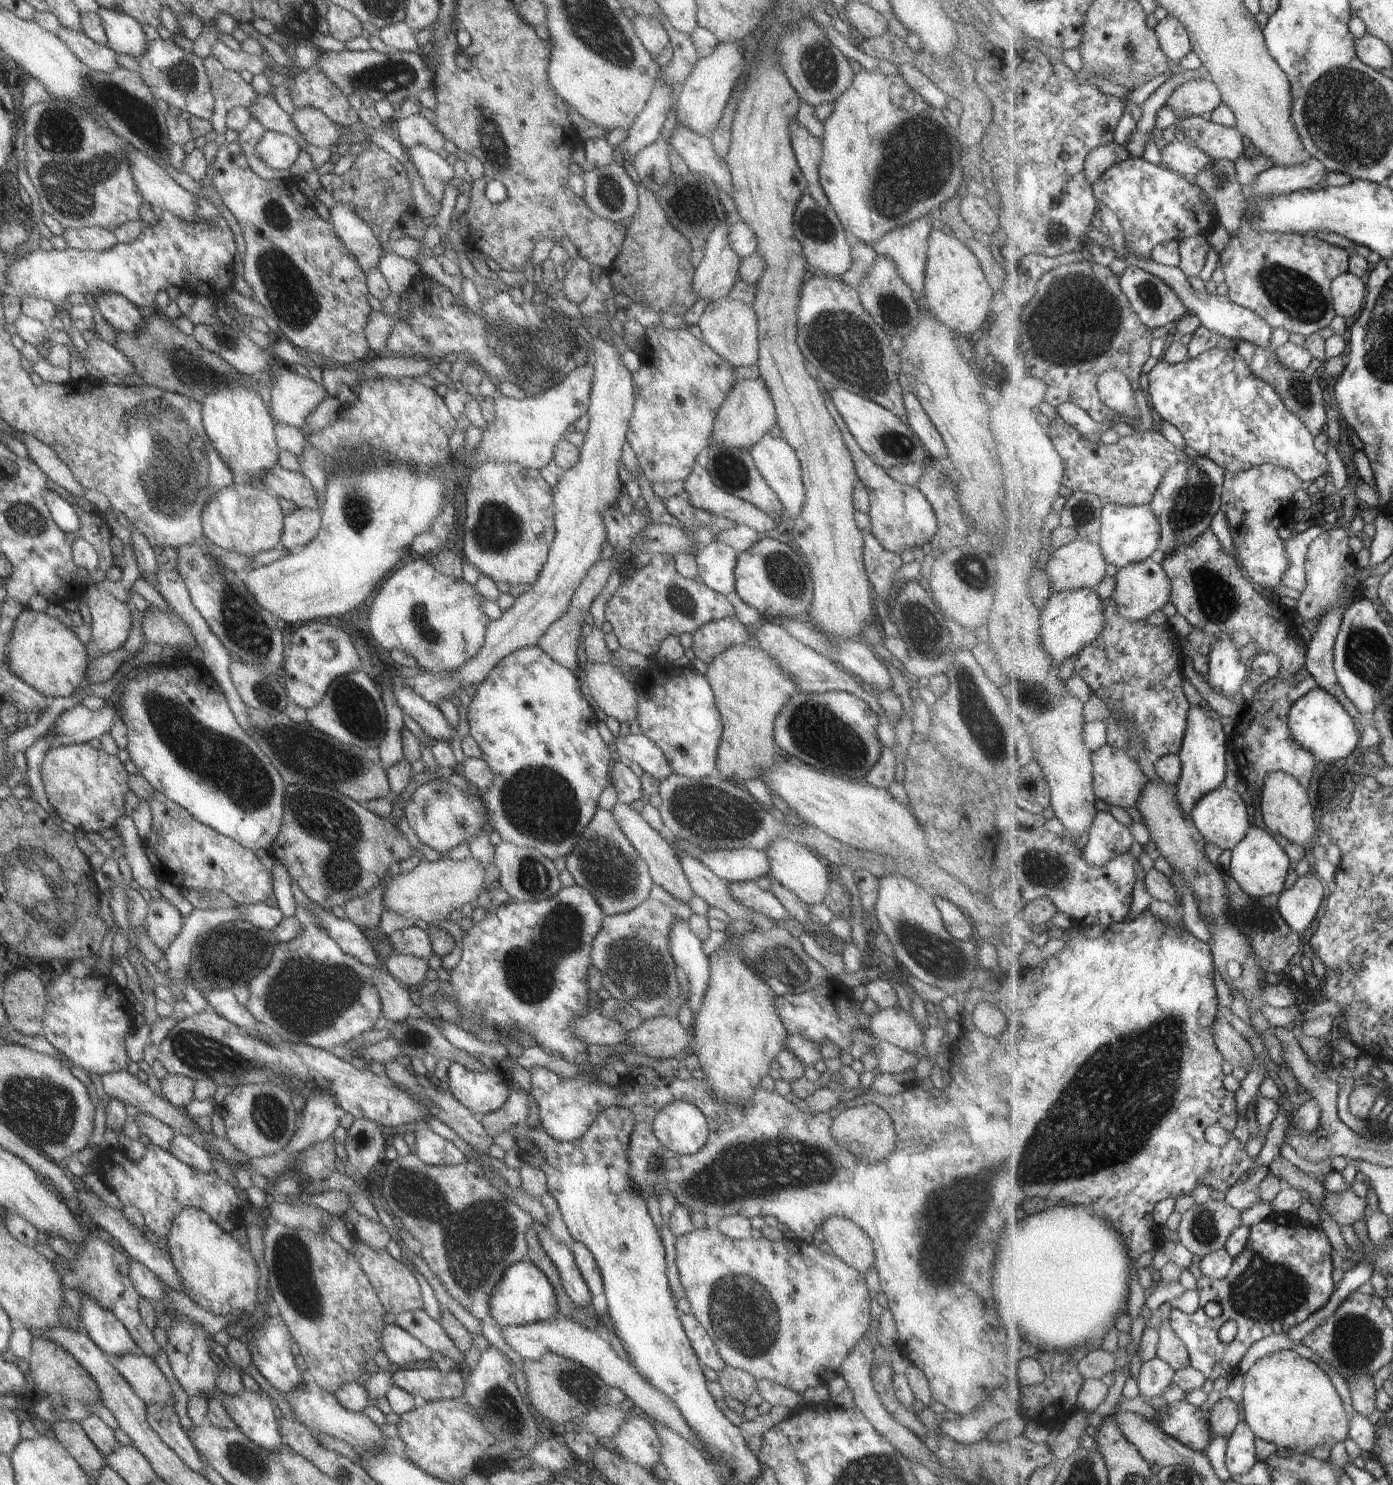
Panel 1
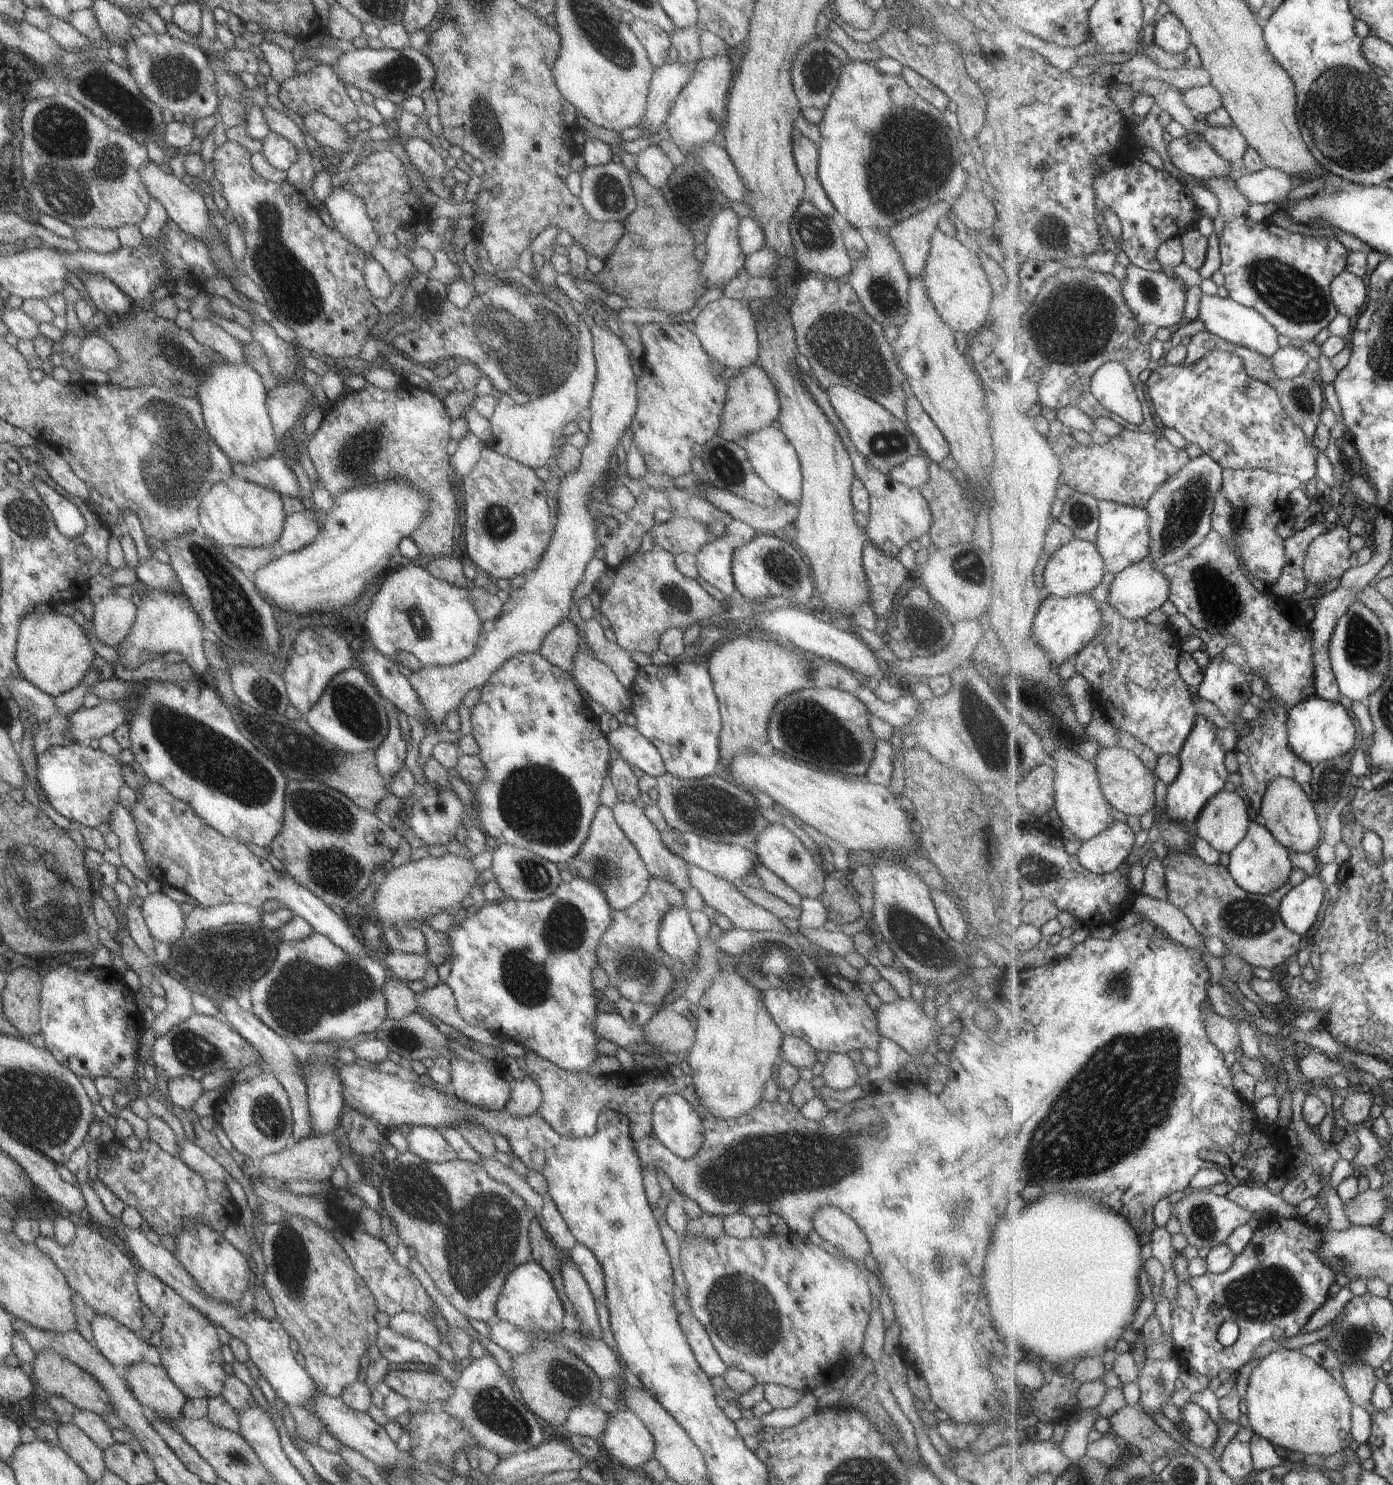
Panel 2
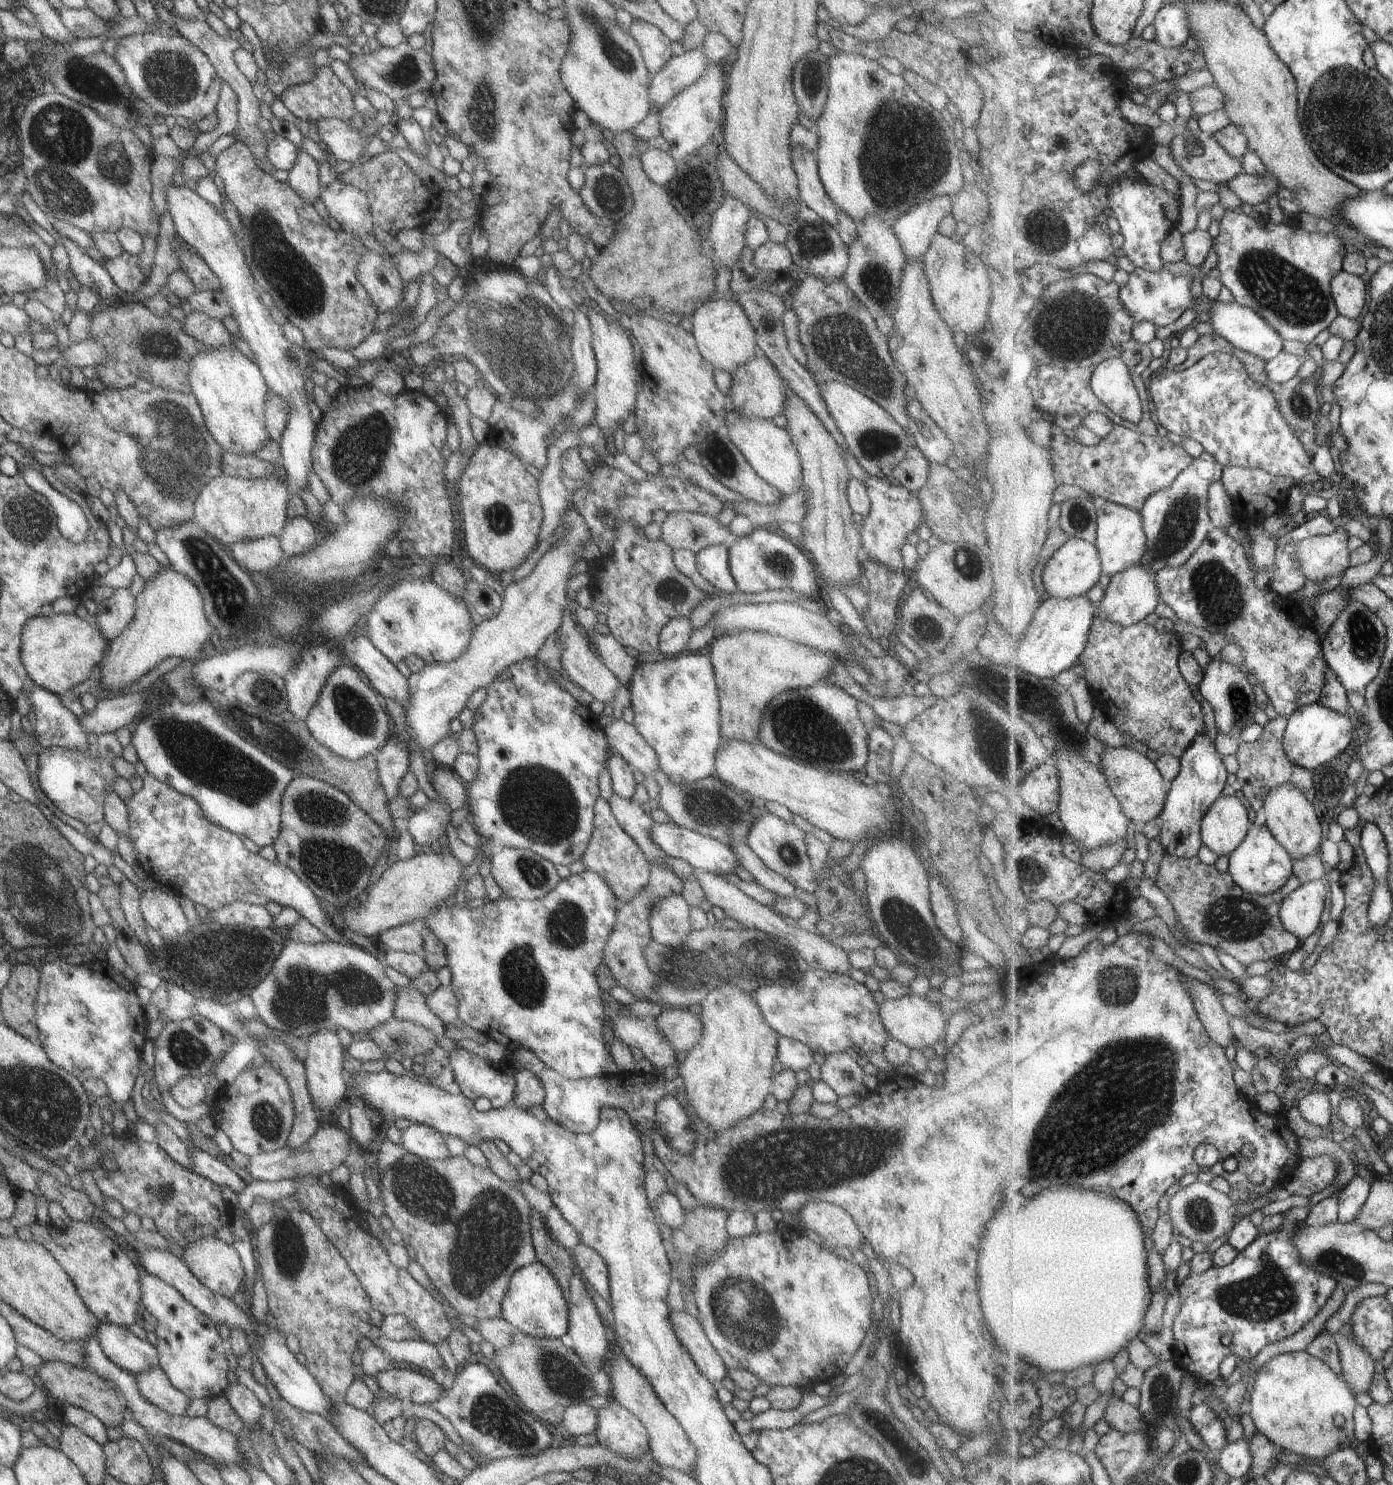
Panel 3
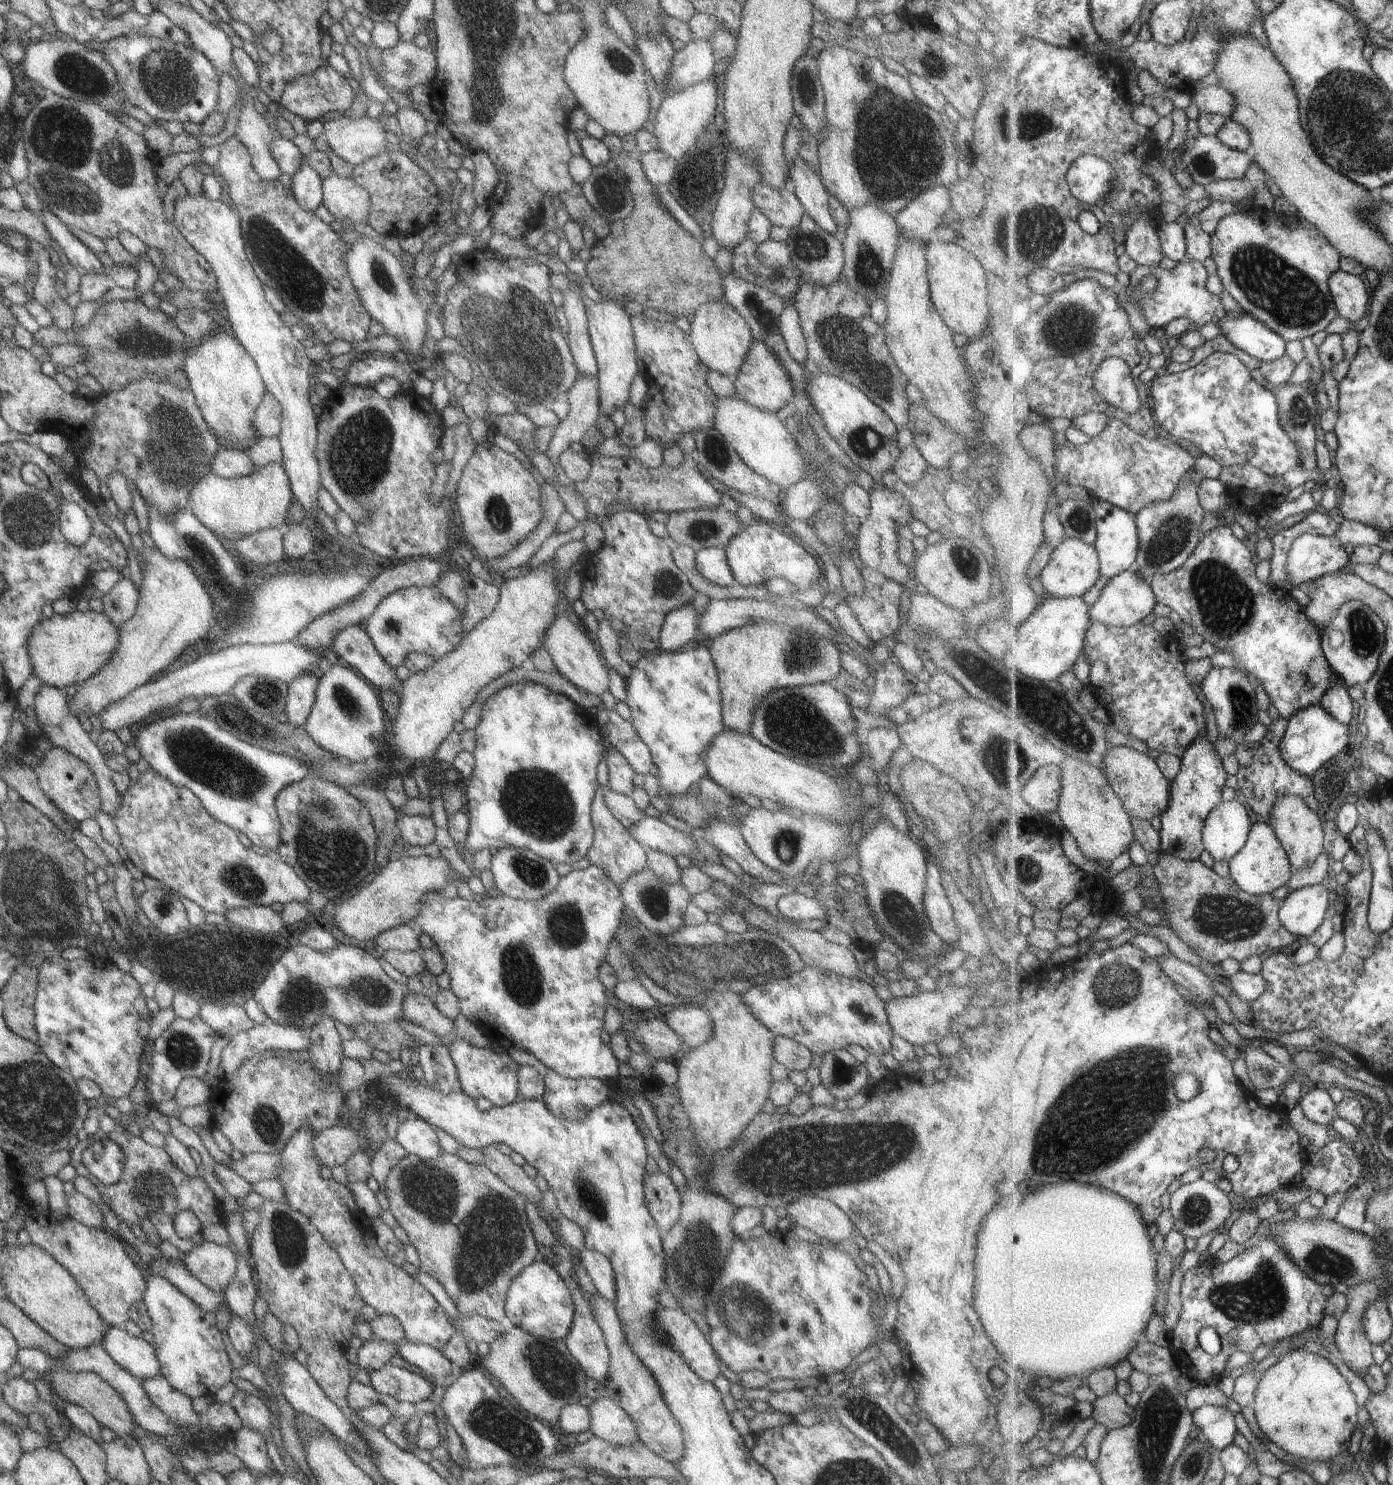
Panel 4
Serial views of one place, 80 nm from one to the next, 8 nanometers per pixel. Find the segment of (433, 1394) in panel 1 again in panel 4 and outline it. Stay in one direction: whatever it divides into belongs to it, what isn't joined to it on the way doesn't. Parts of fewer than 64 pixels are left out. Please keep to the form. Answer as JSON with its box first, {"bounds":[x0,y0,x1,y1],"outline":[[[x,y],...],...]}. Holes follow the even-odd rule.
{"bounds":[367,1363,433,1403],"outline":[[[389,1363],[376,1370],[367,1370],[370,1386],[379,1394],[388,1394],[395,1401],[419,1403],[432,1393],[433,1386],[405,1368],[397,1368]]]}

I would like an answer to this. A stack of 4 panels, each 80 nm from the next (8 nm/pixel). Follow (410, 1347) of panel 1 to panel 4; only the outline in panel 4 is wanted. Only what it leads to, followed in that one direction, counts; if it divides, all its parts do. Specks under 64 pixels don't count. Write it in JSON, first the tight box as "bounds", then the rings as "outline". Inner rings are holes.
{"bounds":[395,1340,457,1379],"outline":[[[403,1340],[403,1344],[397,1346],[395,1352],[407,1364],[419,1368],[419,1370],[425,1372],[427,1376],[431,1376],[433,1379],[438,1376],[445,1378],[449,1373],[457,1372],[451,1362],[446,1360],[437,1349],[431,1346],[409,1344],[409,1342]]]}

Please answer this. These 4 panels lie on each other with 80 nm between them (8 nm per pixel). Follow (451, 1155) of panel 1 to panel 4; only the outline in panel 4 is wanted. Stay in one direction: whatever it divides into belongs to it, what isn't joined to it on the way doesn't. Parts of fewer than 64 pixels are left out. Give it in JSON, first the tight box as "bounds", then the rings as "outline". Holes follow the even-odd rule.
{"bounds":[393,1116,442,1160],"outline":[[[409,1116],[404,1122],[397,1123],[393,1140],[406,1154],[419,1156],[423,1160],[432,1160],[441,1154],[442,1149],[437,1142],[435,1128],[425,1120]]]}

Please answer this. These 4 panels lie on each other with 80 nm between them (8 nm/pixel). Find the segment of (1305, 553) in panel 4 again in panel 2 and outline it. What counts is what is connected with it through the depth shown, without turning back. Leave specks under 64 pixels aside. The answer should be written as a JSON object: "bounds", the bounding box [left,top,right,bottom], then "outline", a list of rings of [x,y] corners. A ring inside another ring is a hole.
{"bounds":[1304,523,1351,588],"outline":[[[1336,523],[1311,542],[1304,562],[1304,571],[1309,582],[1319,588],[1326,588],[1327,581],[1340,580],[1351,568],[1351,535],[1349,528]]]}

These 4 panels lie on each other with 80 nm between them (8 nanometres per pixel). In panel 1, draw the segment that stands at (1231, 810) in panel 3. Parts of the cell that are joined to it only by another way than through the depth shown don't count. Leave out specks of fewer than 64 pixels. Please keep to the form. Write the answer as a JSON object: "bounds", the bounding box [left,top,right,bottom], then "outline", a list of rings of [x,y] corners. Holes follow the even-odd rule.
{"bounds":[1190,786,1252,850],"outline":[[[1221,786],[1199,799],[1190,813],[1207,842],[1215,843],[1221,849],[1229,848],[1232,850],[1245,838],[1247,830],[1250,829],[1251,818],[1249,812],[1251,810],[1252,808],[1247,808],[1247,804],[1243,802],[1243,798],[1237,790]]]}

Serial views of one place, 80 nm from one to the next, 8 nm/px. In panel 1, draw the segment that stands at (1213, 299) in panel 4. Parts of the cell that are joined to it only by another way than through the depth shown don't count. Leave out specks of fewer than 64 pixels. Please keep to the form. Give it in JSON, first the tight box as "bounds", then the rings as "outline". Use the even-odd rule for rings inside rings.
{"bounds":[1120,266,1188,329],"outline":[[[1127,266],[1120,285],[1133,310],[1150,329],[1185,318],[1188,308],[1177,293],[1158,276],[1142,268]]]}

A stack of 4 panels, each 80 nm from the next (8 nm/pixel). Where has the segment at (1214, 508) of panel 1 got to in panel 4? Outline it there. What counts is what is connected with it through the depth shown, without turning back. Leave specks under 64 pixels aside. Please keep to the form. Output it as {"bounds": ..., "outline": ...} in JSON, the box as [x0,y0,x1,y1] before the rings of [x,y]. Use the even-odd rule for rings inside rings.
{"bounds":[1134,455,1223,583],"outline":[[[1201,455],[1196,460],[1187,486],[1177,490],[1173,498],[1169,498],[1165,502],[1149,504],[1139,514],[1136,514],[1141,549],[1134,569],[1143,580],[1151,583],[1157,574],[1167,574],[1181,568],[1187,562],[1187,558],[1195,552],[1195,548],[1199,546],[1199,542],[1203,538],[1199,530],[1201,530],[1201,524],[1205,518],[1205,510],[1199,500],[1199,486],[1205,478],[1218,479],[1223,468],[1211,456]]]}

